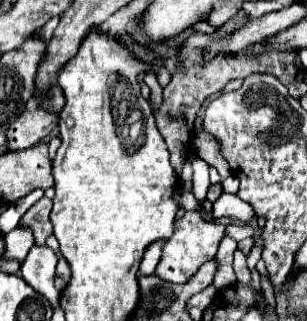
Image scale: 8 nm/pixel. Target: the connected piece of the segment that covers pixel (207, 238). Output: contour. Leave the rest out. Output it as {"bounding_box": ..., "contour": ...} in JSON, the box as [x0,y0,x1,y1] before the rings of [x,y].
{"bounding_box":[155,210,225,284],"contour":[[[199,210],[185,212],[185,218],[181,218],[177,222],[179,222],[179,226],[175,228],[175,234],[163,246],[163,256],[161,256],[161,262],[159,262],[157,270],[155,270],[155,274],[159,278],[167,280],[167,282],[179,282],[181,284],[181,282],[187,282],[193,276],[193,272],[199,270],[201,264],[215,258],[219,242],[225,236],[225,226],[205,222]]]}

